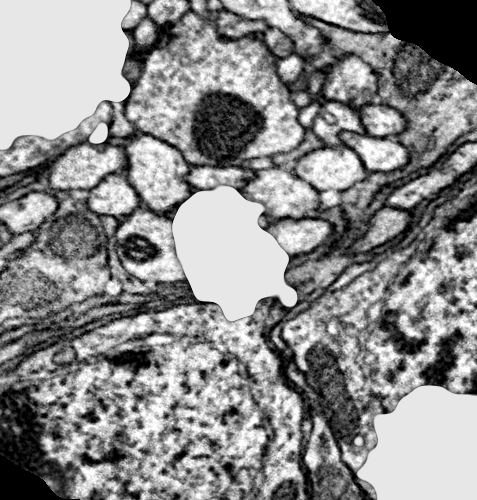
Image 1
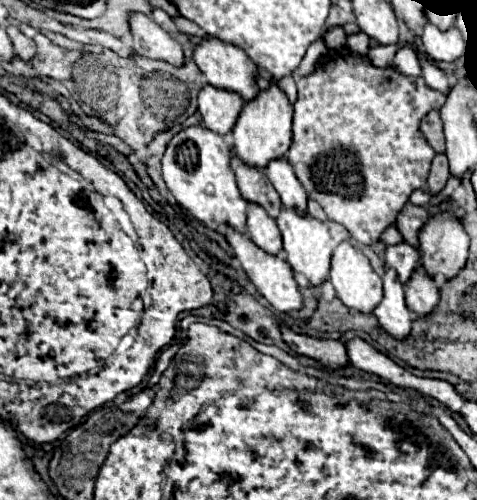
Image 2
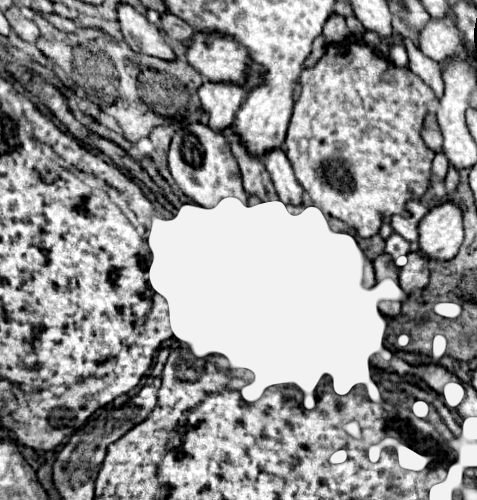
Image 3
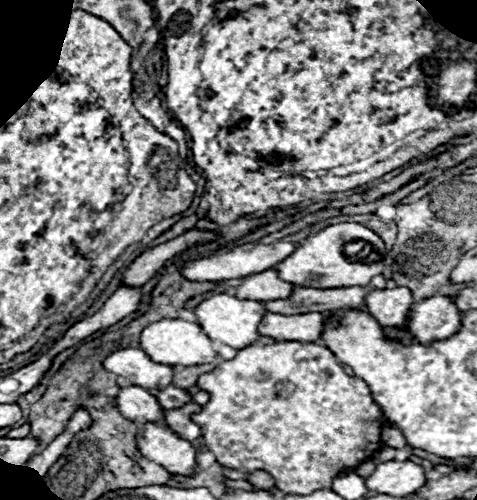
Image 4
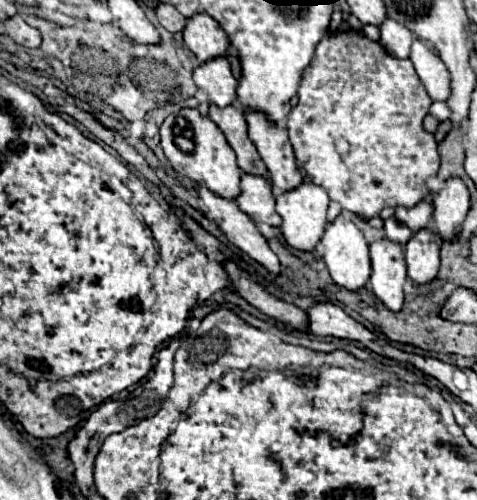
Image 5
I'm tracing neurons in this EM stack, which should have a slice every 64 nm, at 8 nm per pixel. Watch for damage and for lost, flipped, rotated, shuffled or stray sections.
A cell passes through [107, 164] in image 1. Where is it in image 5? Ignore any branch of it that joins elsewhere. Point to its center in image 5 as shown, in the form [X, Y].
[204, 39]

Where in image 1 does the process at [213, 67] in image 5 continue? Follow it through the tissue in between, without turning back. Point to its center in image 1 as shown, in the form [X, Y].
[115, 195]

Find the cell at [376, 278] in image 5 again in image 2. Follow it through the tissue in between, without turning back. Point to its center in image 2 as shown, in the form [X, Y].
[395, 318]

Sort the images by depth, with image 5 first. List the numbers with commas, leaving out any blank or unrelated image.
5, 4, 3, 2, 1

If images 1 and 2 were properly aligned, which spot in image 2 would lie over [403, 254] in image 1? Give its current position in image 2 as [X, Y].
[320, 393]

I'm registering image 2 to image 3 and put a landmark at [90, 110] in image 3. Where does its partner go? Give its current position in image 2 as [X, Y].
[91, 113]

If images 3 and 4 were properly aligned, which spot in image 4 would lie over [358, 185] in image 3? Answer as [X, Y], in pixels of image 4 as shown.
[242, 391]

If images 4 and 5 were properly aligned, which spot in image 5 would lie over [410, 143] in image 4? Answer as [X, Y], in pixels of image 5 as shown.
[65, 147]

